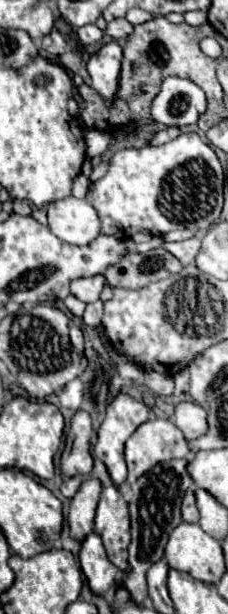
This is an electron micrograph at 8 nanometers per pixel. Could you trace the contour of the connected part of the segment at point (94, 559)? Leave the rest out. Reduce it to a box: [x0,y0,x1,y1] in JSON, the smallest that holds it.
[79,533,119,597]

